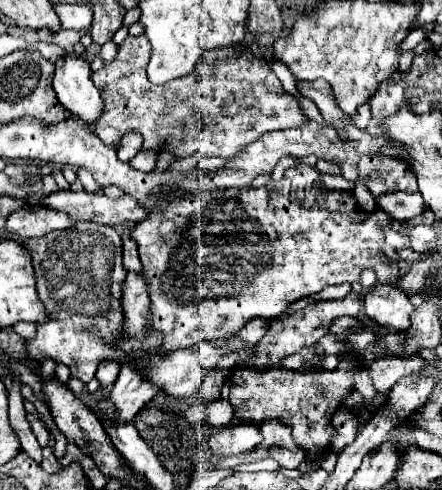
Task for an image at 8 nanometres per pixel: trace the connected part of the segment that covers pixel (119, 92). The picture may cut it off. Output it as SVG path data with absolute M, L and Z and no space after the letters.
M129 35L125 43L119 47L115 61L91 75L103 101L107 101L107 111L101 113L101 117L97 119L95 133L99 139L103 139L113 147L119 147L117 139L121 139L127 131L137 131L143 135L143 149L171 151L177 157L187 157L193 155L195 151L201 151L207 157L211 155L235 157L249 143L257 141L265 133L297 129L307 125L309 121L307 115L301 111L299 101L283 89L281 81L271 71L271 67L263 59L251 55L249 51L245 53L237 53L231 49L205 51L193 73L179 77L177 81L169 81L165 85L153 85L147 79L145 67L149 63L149 53L151 53L151 43L147 41L145 35L139 37Z

